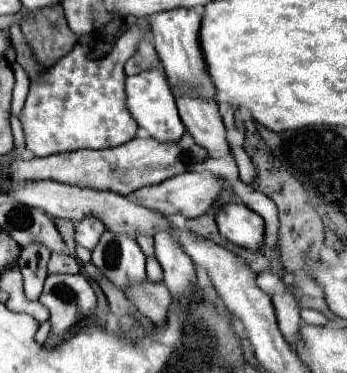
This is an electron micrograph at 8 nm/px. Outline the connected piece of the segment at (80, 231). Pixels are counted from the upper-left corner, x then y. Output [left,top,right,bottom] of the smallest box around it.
[76,216,104,250]

